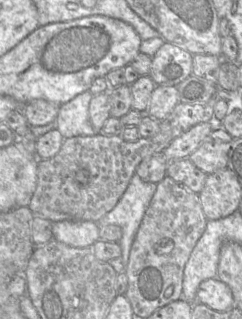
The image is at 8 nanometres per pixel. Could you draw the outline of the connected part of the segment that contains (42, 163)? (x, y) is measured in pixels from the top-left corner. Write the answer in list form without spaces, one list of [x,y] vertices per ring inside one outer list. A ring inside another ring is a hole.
[[[212,97],[206,103],[178,103],[171,114],[160,121],[159,132],[148,138],[139,138],[133,142],[123,140],[119,135],[76,136],[64,139],[59,152],[50,159],[38,160],[37,185],[28,205],[34,216],[40,216],[49,221],[93,221],[98,222],[118,203],[128,184],[135,174],[138,165],[147,157],[163,150],[179,135],[193,126],[213,121],[214,106],[219,98]]]

